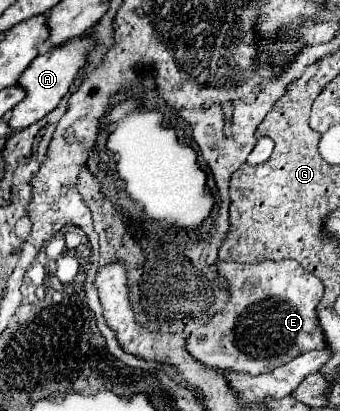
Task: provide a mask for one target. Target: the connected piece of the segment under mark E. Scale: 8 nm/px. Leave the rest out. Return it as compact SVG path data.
M264 260L258 264L220 262L216 270L230 282L232 300L206 326L188 338L188 352L204 364L266 374L298 354L324 346L324 332L318 324L316 304L322 296L322 282L294 260Z

